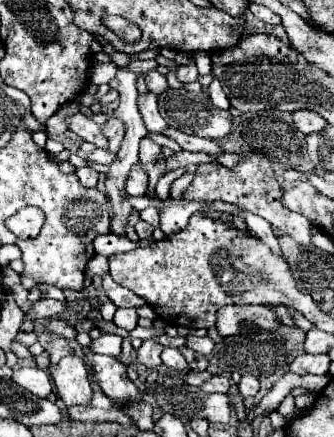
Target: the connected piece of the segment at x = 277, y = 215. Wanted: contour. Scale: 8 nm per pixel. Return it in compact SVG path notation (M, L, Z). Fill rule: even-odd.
M254 151L254 153L240 153L240 163L236 167L224 167L224 165L218 165L218 163L198 165L192 183L182 193L182 199L184 201L226 201L226 203L234 203L234 205L238 205L238 207L254 213L254 215L264 217L272 227L290 235L296 243L308 245L312 241L308 219L300 213L290 211L282 203L282 195L284 195L284 191L282 191L276 175L274 175L270 161L264 155Z

